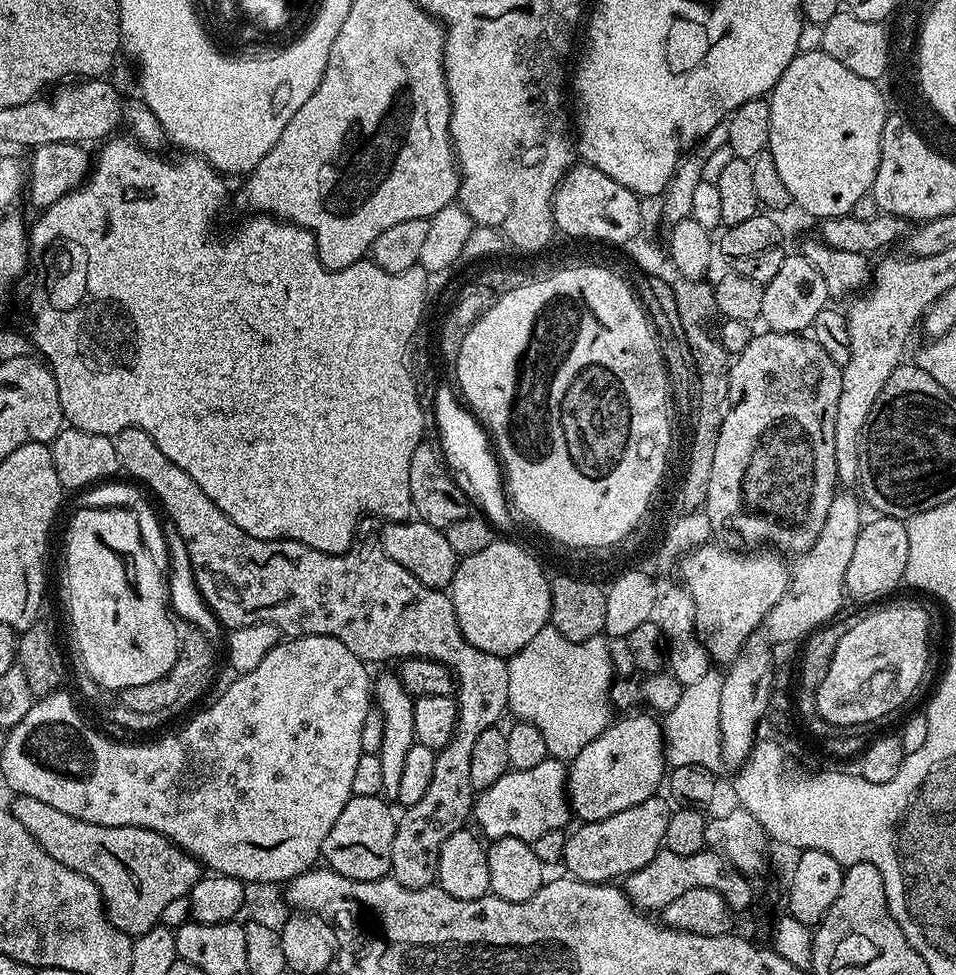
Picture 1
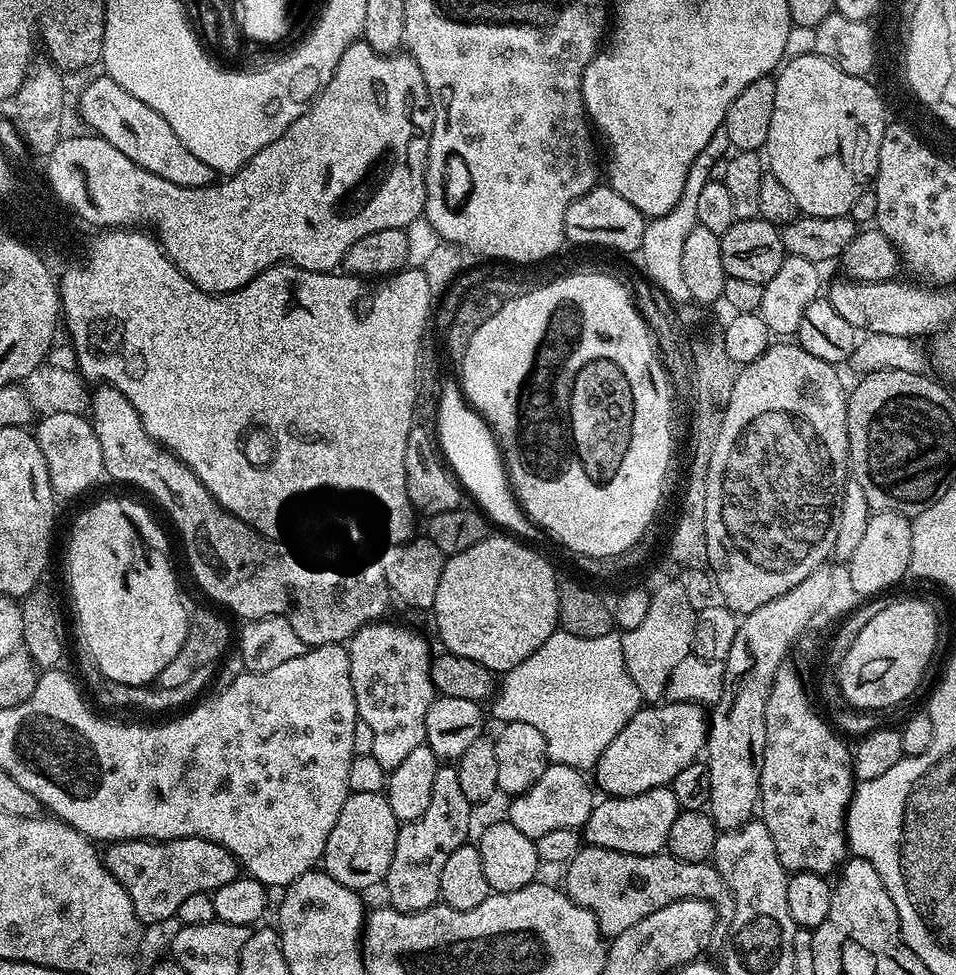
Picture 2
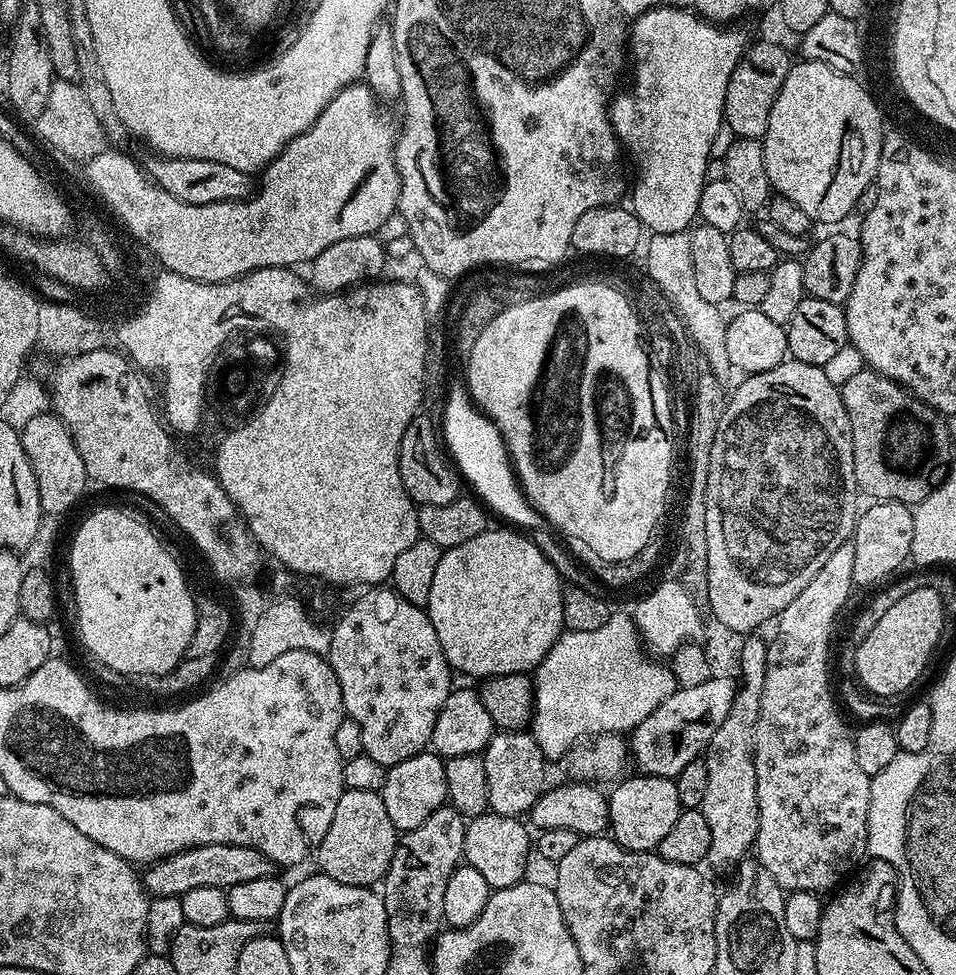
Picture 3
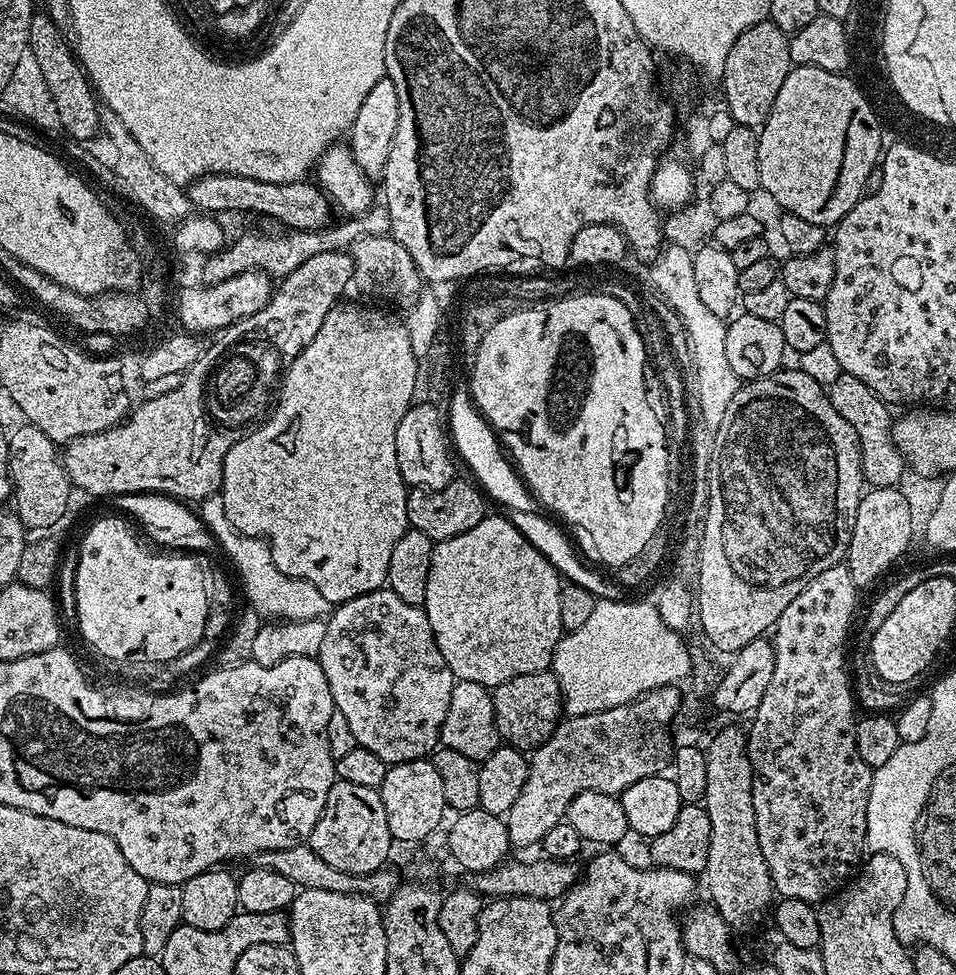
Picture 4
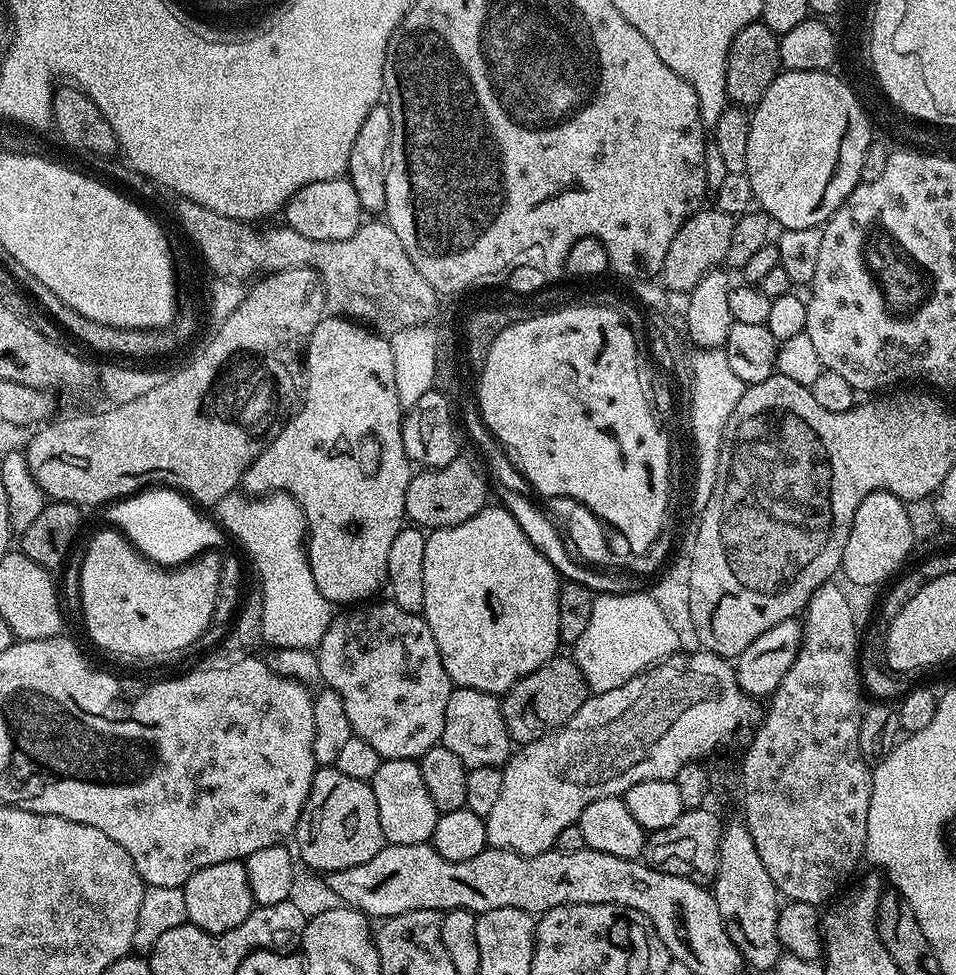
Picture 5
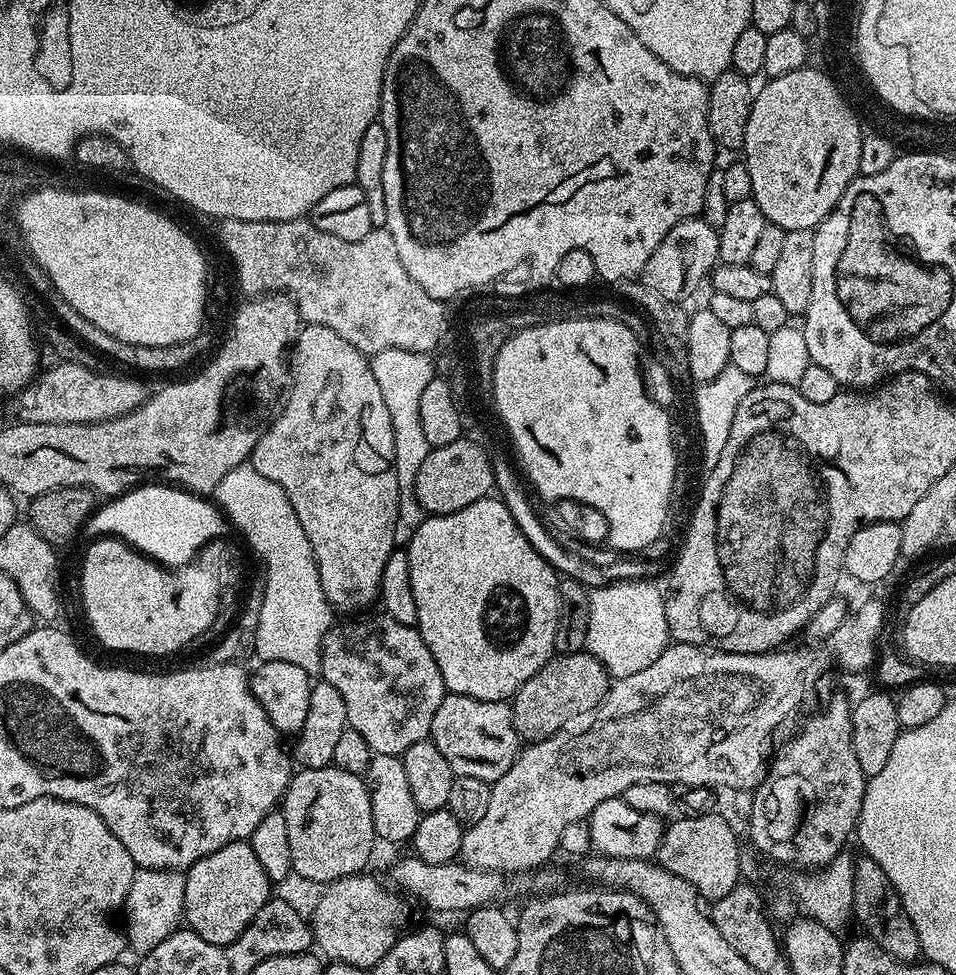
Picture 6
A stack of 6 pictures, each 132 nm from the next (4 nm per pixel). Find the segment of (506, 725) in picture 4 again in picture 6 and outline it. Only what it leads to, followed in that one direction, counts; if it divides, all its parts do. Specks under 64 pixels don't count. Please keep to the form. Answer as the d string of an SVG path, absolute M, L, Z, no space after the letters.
M587 650L553 655L511 697L514 730L524 742L550 738L554 733L567 729L571 720L595 712L609 687L608 671Z

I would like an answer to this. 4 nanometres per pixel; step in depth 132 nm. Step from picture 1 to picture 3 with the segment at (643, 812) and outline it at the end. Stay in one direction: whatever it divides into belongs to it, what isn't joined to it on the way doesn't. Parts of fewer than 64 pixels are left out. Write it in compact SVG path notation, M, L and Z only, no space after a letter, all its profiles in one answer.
M625 775L608 797L608 826L612 839L631 852L650 852L659 849L662 838L678 822L682 810L678 786L670 776Z

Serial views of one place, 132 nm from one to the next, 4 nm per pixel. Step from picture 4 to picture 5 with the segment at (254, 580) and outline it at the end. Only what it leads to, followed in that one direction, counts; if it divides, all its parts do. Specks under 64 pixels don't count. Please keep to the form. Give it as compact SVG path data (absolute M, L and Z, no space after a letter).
M231 492L214 505L214 516L221 529L248 551L256 567L262 598L262 630L265 645L273 649L315 649L322 642L334 615L333 605L314 586L310 574L304 512L293 496L270 492L263 496Z

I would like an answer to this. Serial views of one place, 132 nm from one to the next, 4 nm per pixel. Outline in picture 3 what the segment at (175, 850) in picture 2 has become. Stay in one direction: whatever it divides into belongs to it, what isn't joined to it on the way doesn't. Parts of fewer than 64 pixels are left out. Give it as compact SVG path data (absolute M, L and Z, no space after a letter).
M199 844L147 865L142 872L142 883L153 897L182 897L186 894L186 890L198 890L198 886L214 886L227 890L239 886L241 882L266 878L273 875L273 872L272 860L250 846Z

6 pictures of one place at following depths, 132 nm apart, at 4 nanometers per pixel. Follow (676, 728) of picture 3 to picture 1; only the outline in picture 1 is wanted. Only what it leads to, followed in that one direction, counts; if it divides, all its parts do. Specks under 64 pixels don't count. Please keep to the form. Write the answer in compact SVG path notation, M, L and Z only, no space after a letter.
M628 714L625 720L617 719L615 722L608 725L608 729L602 734L598 734L598 738L594 738L589 745L576 757L570 761L568 768L568 798L570 801L571 811L574 813L577 821L589 824L590 822L598 822L602 818L610 818L610 814L618 814L618 810L630 810L630 806L638 806L638 802L646 802L646 798L657 795L658 789L656 788L665 783L666 780L666 757L664 755L664 729L661 721L655 715L647 714L648 716L632 716L636 714Z

